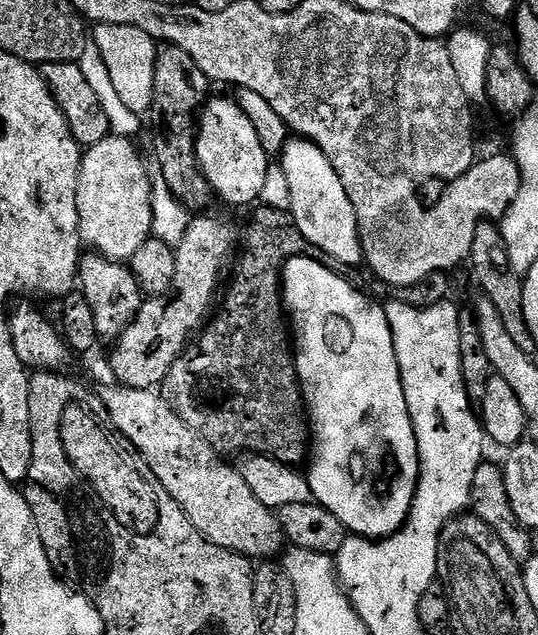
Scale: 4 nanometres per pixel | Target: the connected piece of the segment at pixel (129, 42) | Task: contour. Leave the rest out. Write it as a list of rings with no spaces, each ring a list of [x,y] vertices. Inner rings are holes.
[[[107,23],[106,25],[98,24],[97,29],[92,30],[91,45],[99,49],[99,55],[103,57],[104,66],[111,77],[112,86],[115,87],[116,94],[123,99],[123,104],[131,111],[140,115],[147,114],[148,109],[154,108],[153,88],[155,87],[155,59],[157,58],[158,42],[154,41],[147,31],[139,31],[139,27],[123,27],[123,23]]]

